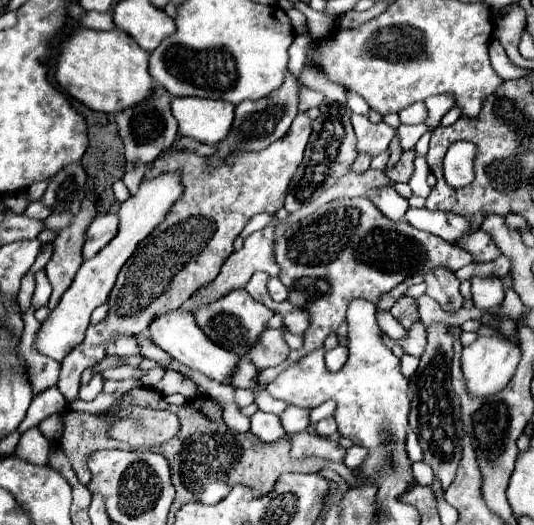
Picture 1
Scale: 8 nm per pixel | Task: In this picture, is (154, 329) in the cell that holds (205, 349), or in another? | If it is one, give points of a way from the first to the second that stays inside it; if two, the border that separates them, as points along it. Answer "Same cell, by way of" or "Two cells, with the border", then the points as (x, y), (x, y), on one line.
Same cell, by way of (179, 341)

